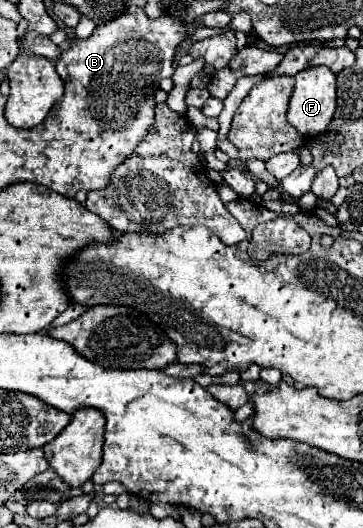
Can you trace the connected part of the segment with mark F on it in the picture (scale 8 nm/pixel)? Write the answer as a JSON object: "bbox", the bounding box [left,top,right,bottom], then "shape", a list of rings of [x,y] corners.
{"bbox":[287,68,335,136],"shape":[[[305,68],[305,72],[295,76],[295,88],[289,98],[289,112],[287,120],[291,126],[295,126],[303,136],[317,136],[325,132],[327,124],[331,122],[335,112],[335,74],[325,68]]]}

